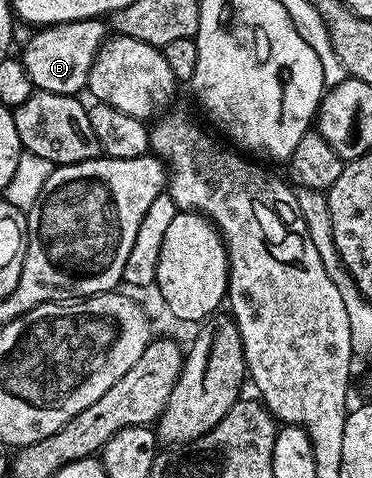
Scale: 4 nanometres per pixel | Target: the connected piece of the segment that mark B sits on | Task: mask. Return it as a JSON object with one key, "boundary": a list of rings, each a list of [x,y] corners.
{"boundary":[[[86,18],[45,26],[32,34],[35,35],[21,53],[21,61],[25,64],[25,72],[29,72],[32,87],[45,92],[82,95],[87,89],[93,60],[109,37],[108,23],[103,18]]]}

